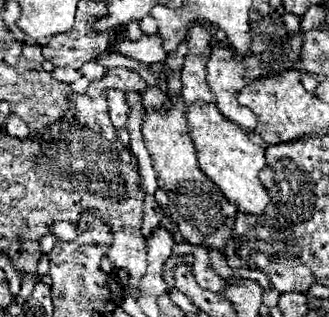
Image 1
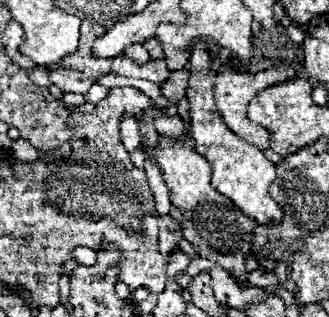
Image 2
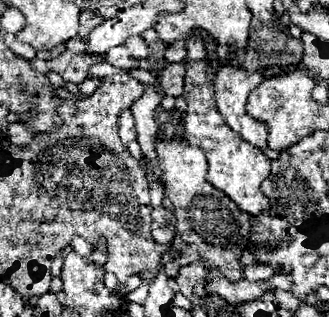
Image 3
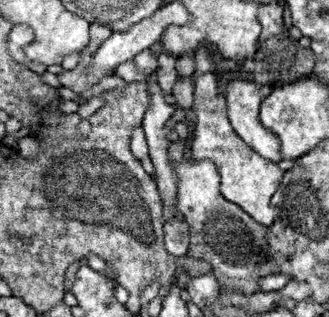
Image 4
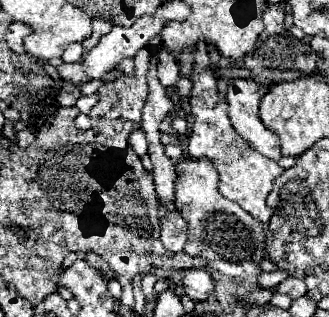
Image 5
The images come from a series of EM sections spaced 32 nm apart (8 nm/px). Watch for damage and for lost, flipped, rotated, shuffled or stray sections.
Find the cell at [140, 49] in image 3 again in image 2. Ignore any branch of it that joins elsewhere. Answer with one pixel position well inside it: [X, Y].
[140, 56]

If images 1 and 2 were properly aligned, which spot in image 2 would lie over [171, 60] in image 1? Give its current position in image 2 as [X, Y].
[177, 78]

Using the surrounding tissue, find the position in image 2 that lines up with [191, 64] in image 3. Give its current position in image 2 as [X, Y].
[193, 71]

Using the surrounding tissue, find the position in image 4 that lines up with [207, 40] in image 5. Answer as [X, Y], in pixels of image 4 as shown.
[206, 43]

